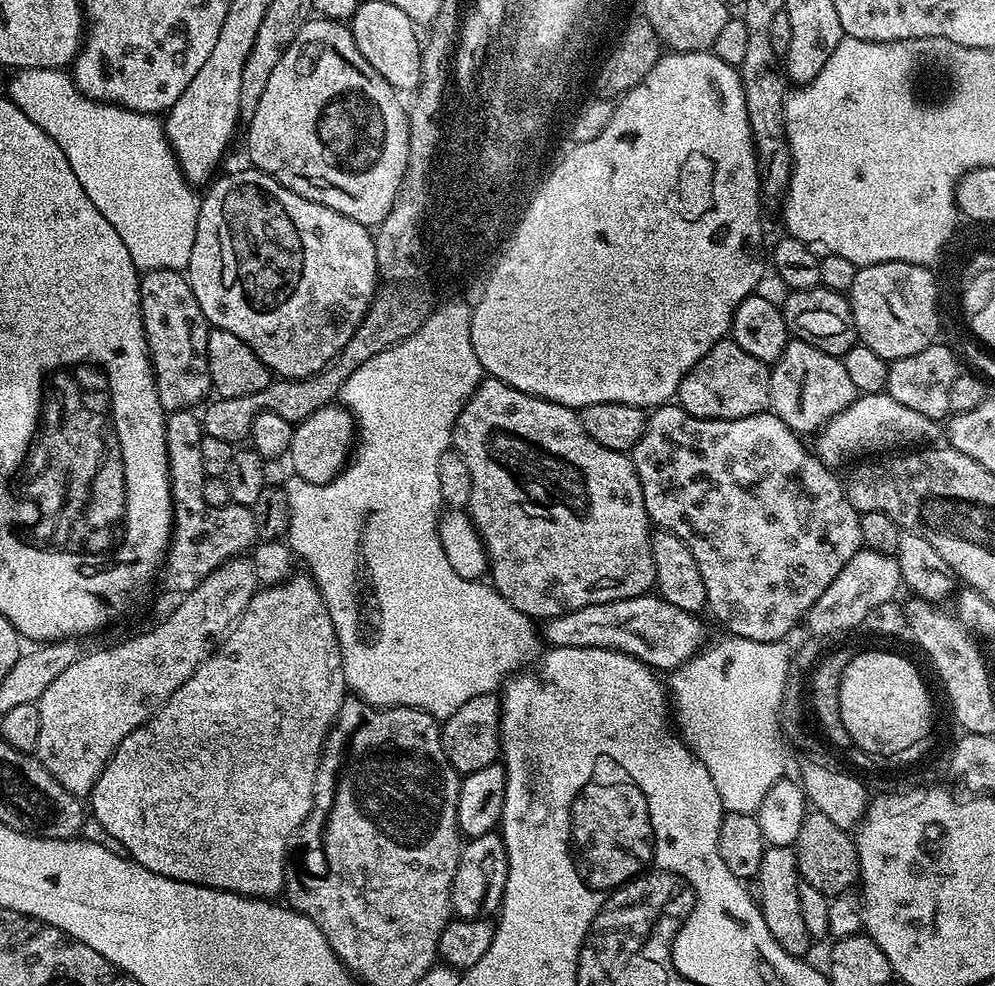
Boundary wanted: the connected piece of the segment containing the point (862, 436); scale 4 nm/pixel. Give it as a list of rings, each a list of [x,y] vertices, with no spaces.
[[[860,394],[849,408],[839,412],[830,423],[815,433],[814,454],[825,466],[837,466],[836,464],[844,464],[847,460],[855,461],[857,458],[868,458],[873,454],[899,449],[896,448],[899,444],[908,444],[911,440],[916,443],[913,445],[923,445],[931,441],[928,439],[935,434],[936,428],[937,421],[926,418],[926,414],[918,414],[918,410],[909,410],[902,406],[902,402],[894,402],[894,398],[886,394]]]

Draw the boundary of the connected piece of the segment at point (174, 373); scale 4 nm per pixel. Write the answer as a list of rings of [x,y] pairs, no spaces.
[[[150,270],[140,278],[140,313],[144,323],[144,337],[148,343],[148,356],[152,359],[152,376],[156,379],[158,402],[165,413],[182,412],[195,409],[195,404],[203,405],[212,392],[212,379],[208,365],[208,333],[210,325],[206,314],[202,314],[202,306],[198,306],[198,298],[194,298],[194,290],[190,290],[190,282],[183,271]]]

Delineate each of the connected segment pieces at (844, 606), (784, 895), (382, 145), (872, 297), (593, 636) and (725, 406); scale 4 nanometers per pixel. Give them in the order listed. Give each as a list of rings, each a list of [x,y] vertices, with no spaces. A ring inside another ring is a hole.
[[[862,548],[859,552],[847,560],[846,566],[838,572],[838,574],[831,580],[830,586],[823,591],[819,596],[814,606],[807,612],[804,624],[808,626],[808,632],[811,635],[831,637],[836,632],[844,632],[857,626],[863,625],[866,614],[870,610],[877,607],[879,604],[884,604],[886,601],[894,600],[897,595],[896,592],[901,589],[901,574],[897,559],[889,553],[876,552],[869,548]]]
[[[765,847],[762,854],[762,866],[754,877],[754,884],[760,887],[758,903],[762,918],[766,918],[766,926],[770,934],[774,934],[774,942],[778,942],[781,952],[807,957],[810,937],[806,930],[806,922],[802,919],[802,906],[798,898],[798,886],[802,883],[800,874],[796,870],[796,854],[791,847]]]
[[[310,18],[302,30],[298,30],[294,42],[290,42],[286,54],[282,54],[282,62],[274,66],[274,74],[270,74],[270,82],[266,82],[262,98],[258,98],[258,110],[254,110],[254,118],[247,121],[251,167],[270,174],[279,184],[306,190],[314,202],[330,206],[330,210],[338,210],[338,214],[346,214],[346,218],[354,218],[354,222],[377,226],[390,214],[400,184],[410,172],[410,144],[398,144],[398,138],[400,142],[410,142],[410,116],[400,105],[399,98],[397,89],[389,86],[386,78],[362,58],[347,23]],[[368,98],[372,98],[382,112],[386,126],[384,136],[382,128],[370,130],[370,126],[366,126],[364,102],[368,102]]]
[[[901,260],[857,267],[850,303],[859,343],[870,346],[886,361],[926,350],[937,339],[940,312],[936,309],[938,279],[931,270]]]
[[[644,593],[634,598],[591,604],[565,615],[549,617],[542,626],[543,639],[557,648],[608,648],[628,653],[648,667],[675,671],[696,655],[703,645],[700,618],[666,602],[658,594]]]
[[[731,338],[719,340],[696,365],[682,378],[678,386],[675,399],[681,408],[698,418],[707,420],[733,420],[734,418],[746,418],[750,414],[769,411],[770,402],[770,378],[769,365],[762,363],[754,354],[746,354],[742,346],[738,346]]]

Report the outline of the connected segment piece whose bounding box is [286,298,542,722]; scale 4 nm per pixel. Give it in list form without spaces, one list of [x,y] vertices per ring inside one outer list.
[[[460,298],[452,299],[454,300],[442,305],[441,308],[431,309],[417,332],[362,363],[360,368],[347,378],[348,388],[343,385],[340,388],[339,403],[352,413],[355,427],[358,429],[358,443],[347,465],[348,476],[335,476],[325,484],[311,484],[299,478],[292,478],[292,481],[286,484],[289,498],[289,528],[286,540],[291,551],[299,559],[300,556],[304,559],[305,566],[309,568],[305,569],[320,588],[326,610],[330,610],[330,618],[334,622],[340,653],[344,659],[344,682],[351,695],[376,708],[419,708],[421,712],[428,712],[440,722],[454,714],[458,706],[470,702],[470,698],[478,698],[478,694],[487,692],[495,693],[509,677],[531,665],[542,652],[542,636],[537,626],[535,628],[532,625],[535,624],[533,617],[514,610],[514,606],[510,606],[510,602],[506,602],[506,598],[502,598],[502,594],[498,594],[495,588],[487,583],[458,578],[458,574],[454,574],[450,566],[450,558],[446,558],[446,550],[442,550],[439,526],[442,501],[438,482],[438,460],[444,451],[452,448],[452,427],[456,425],[458,414],[482,379],[478,354],[474,354],[474,342],[470,342],[472,308],[456,300]]]

